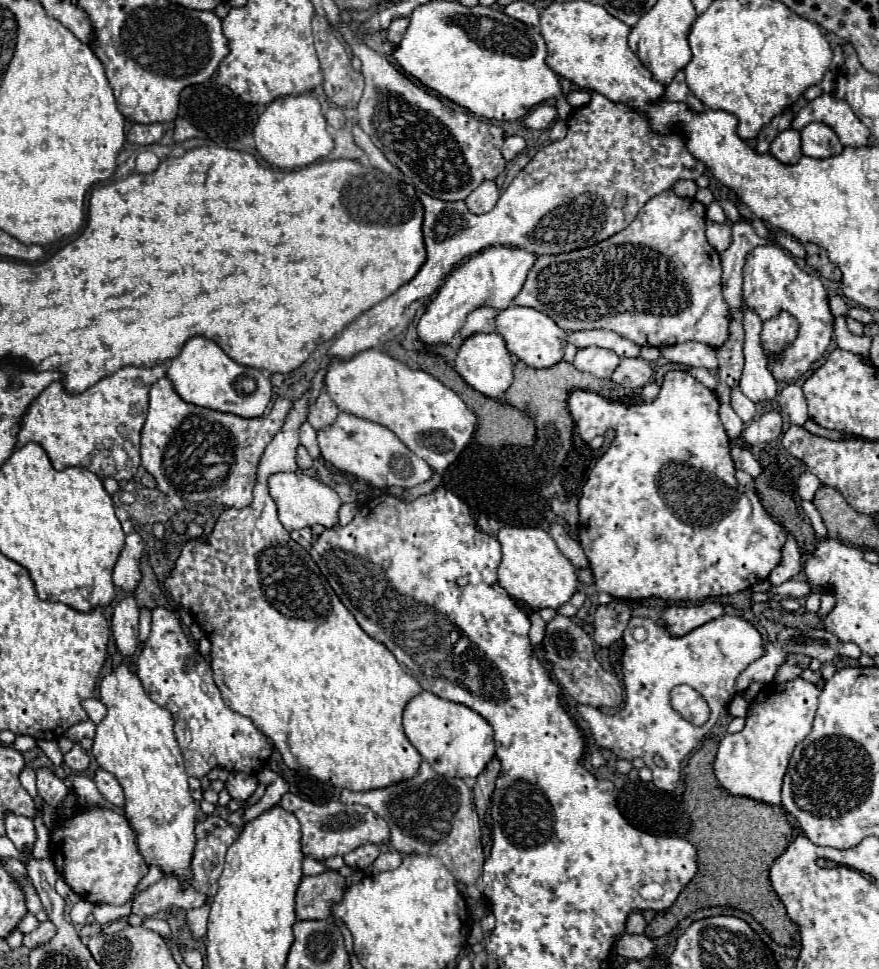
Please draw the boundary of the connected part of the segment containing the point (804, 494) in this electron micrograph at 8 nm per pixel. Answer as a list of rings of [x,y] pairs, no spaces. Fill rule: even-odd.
[[[802,472],[798,478],[798,494],[804,500],[812,500],[816,490],[820,488],[820,480],[812,472]]]

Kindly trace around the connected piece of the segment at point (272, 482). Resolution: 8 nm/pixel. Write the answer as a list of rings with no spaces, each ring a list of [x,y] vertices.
[[[304,472],[270,474],[268,490],[270,490],[272,500],[278,506],[278,518],[282,522],[282,526],[290,532],[306,528],[306,526],[314,526],[314,524],[322,524],[326,528],[332,528],[338,522],[338,508],[342,504],[338,494],[330,486],[318,482],[312,476],[306,476]]]

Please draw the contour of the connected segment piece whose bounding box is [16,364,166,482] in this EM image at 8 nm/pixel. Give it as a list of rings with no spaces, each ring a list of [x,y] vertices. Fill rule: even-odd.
[[[158,364],[154,368],[124,366],[112,376],[102,378],[82,394],[68,394],[60,382],[54,382],[28,406],[26,414],[22,416],[20,432],[16,436],[16,448],[22,448],[28,442],[36,442],[46,450],[56,470],[68,466],[82,466],[102,480],[104,478],[114,478],[118,482],[132,480],[134,472],[140,466],[140,430],[148,414],[148,392],[150,386],[164,376],[166,376],[166,364]]]

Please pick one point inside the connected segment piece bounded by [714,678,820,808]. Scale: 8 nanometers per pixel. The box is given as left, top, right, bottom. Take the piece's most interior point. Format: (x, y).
(752, 763)

